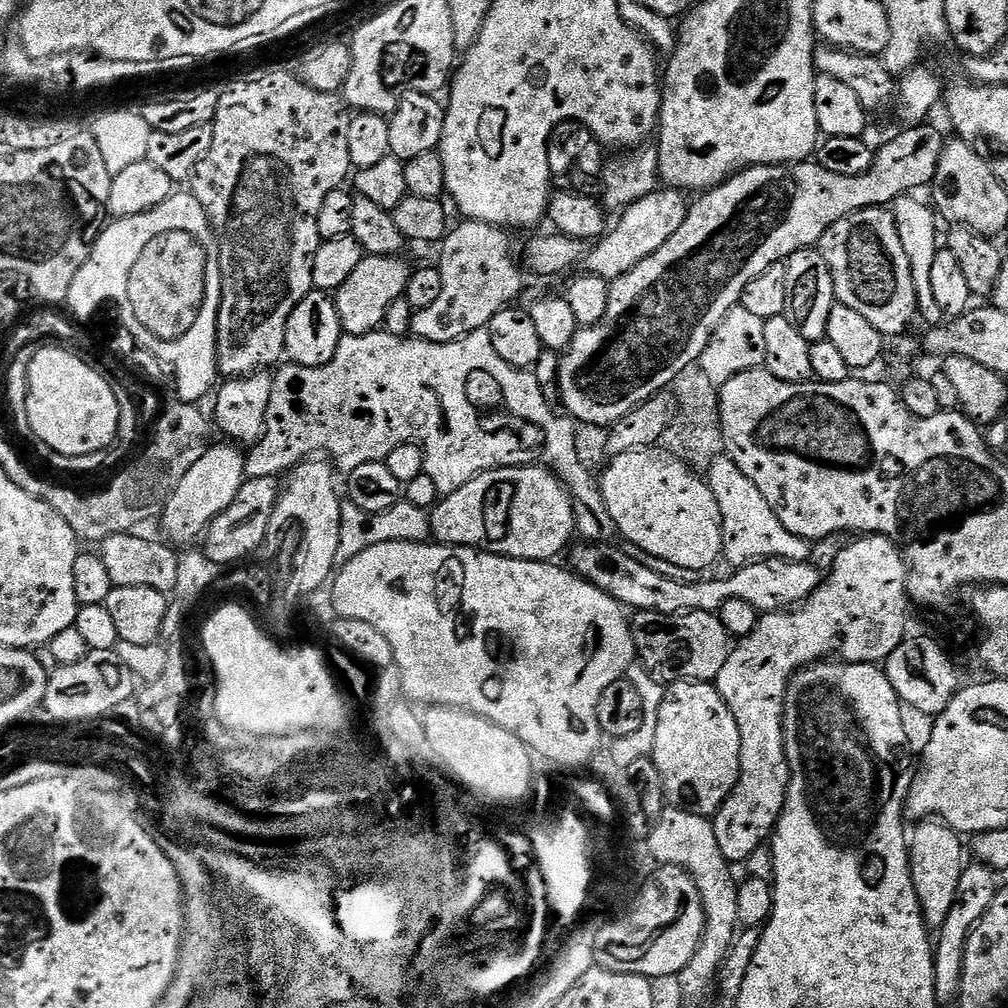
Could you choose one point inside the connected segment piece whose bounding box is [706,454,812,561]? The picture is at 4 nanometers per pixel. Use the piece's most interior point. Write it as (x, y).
(749, 528)

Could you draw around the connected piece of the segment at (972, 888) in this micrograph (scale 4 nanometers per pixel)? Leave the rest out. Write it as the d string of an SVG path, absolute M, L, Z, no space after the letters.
M979 862L969 863L961 873L956 901L949 910L944 925L938 930L940 941L937 939L934 944L937 993L952 992L954 994L959 991L960 980L963 978L964 943L972 933L973 926L980 921L982 914L991 906L992 899L996 896L998 883L996 884L995 878L997 879L993 869Z

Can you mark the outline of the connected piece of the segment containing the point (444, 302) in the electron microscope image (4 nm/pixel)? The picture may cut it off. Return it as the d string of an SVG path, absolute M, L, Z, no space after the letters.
M465 219L451 229L439 249L438 267L442 274L442 294L434 306L412 313L411 335L417 340L445 344L461 340L479 328L487 328L498 310L515 305L524 288L525 273L512 261L512 240L499 224Z

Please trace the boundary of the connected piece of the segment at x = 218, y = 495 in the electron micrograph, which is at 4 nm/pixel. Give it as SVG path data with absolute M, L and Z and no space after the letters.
M213 443L206 450L206 454L202 454L202 458L198 458L198 462L190 466L186 478L178 482L174 494L164 503L162 517L164 516L165 534L163 535L173 545L181 546L180 544L190 543L195 536L203 537L212 520L218 514L222 514L222 510L226 510L226 506L230 506L236 495L240 493L240 488L246 479L245 453L235 443L220 443L224 444Z

